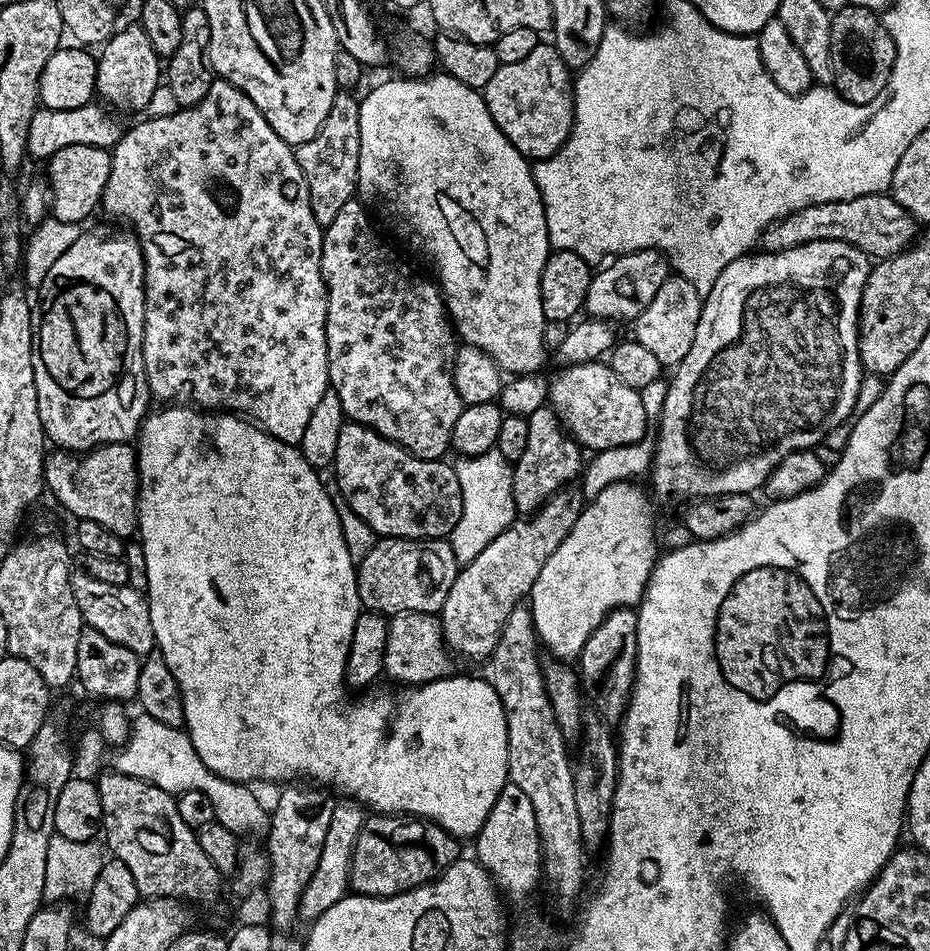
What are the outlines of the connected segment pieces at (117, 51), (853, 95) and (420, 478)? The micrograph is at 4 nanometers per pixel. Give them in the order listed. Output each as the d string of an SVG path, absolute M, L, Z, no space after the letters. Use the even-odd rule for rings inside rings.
M132 22L129 28L123 28L113 32L107 44L99 49L96 96L121 113L140 112L155 98L156 91L162 88L162 58L154 46L150 46L150 38L146 38L146 30L142 30L139 23Z
M849 2L842 10L831 13L830 22L830 58L832 59L832 84L834 91L852 106L872 104L878 94L886 86L890 78L890 70L894 70L894 42L886 30L883 19L877 13L866 10L862 6L854 6Z
M346 422L342 426L342 434L338 434L338 450L336 451L336 463L334 465L334 473L336 472L336 484L340 487L343 503L350 506L350 510L354 510L354 514L358 514L358 518L362 518L362 522L366 522L366 526L370 526L370 530L376 532L377 537L397 536L398 538L406 538L407 540L438 540L448 538L452 535L452 531L458 524L458 520L462 517L463 498L462 490L459 489L458 474L455 467L451 463L444 464L443 459L423 460L414 454L410 454L402 446L398 446L394 442L387 440L382 434L375 432L373 428L367 428L361 424Z

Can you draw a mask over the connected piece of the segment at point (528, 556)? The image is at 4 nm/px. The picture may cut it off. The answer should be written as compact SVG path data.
M565 487L556 495L551 496L541 508L536 509L534 514L527 518L514 519L512 524L502 530L472 562L463 565L457 571L454 586L450 586L450 594L446 594L446 602L438 613L440 624L444 628L445 645L457 657L460 655L465 656L468 660L484 662L492 655L494 646L498 646L502 626L506 626L506 618L510 618L512 611L523 601L520 599L523 596L525 599L531 593L538 574L542 574L542 566L546 566L546 558L550 558L550 554L554 554L554 550L558 550L558 546L562 546L566 534L570 534L585 503L585 496L579 487Z

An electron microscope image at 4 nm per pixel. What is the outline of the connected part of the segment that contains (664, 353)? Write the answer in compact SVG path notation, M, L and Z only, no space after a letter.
M669 275L668 280L658 286L658 294L654 294L650 306L634 321L634 338L656 355L661 366L680 364L682 358L690 354L690 346L694 346L694 330L698 330L701 307L702 298L691 282L685 276Z

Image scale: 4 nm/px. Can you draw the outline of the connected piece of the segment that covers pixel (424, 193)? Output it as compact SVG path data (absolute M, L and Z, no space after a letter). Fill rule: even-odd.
M429 74L419 78L399 78L384 80L377 88L369 90L360 100L360 125L362 126L362 150L358 154L358 178L356 191L359 199L373 213L381 212L392 219L392 228L400 232L404 240L424 248L428 256L436 263L436 272L440 275L438 287L444 294L444 306L454 325L454 331L461 341L470 346L478 346L490 358L494 358L501 373L529 374L539 373L544 367L546 347L543 340L545 319L542 314L542 294L540 293L540 275L542 266L546 266L550 245L546 230L544 203L536 180L532 176L533 165L508 141L506 134L494 122L486 106L483 95L477 89L458 82L458 78L443 74Z

